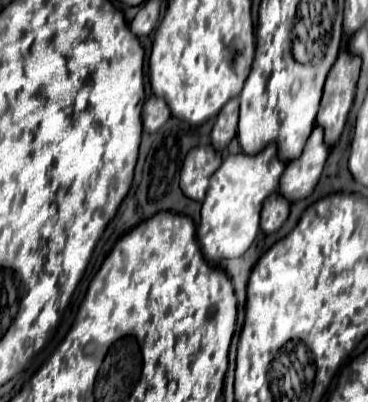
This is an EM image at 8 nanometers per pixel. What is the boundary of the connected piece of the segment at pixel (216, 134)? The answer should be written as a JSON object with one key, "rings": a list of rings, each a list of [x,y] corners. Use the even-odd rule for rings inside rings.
{"rings":[[[235,97],[227,101],[225,107],[217,115],[217,121],[211,133],[211,141],[217,151],[227,149],[231,139],[237,135],[237,119],[239,119],[239,99]]]}

